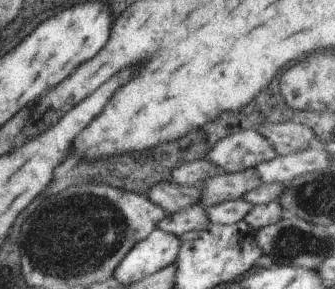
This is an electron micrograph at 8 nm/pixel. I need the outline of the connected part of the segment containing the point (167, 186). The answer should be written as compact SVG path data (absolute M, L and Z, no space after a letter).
M166 178L151 188L148 198L155 205L175 213L199 205L201 196L198 186L181 185Z

